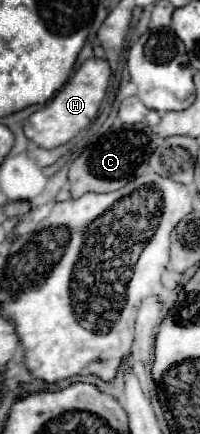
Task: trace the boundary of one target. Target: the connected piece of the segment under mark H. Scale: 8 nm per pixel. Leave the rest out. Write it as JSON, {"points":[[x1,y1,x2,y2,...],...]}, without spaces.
{"points":[[101,58,85,60,79,66,79,70,73,74,73,78,55,94,55,98,45,108,33,112,25,120,25,136,33,144,47,148,47,150,63,146,69,140,73,140,83,128,91,124,91,120,95,120,97,110,105,98,109,76,111,76,111,70,109,70,107,60,101,60]]}

